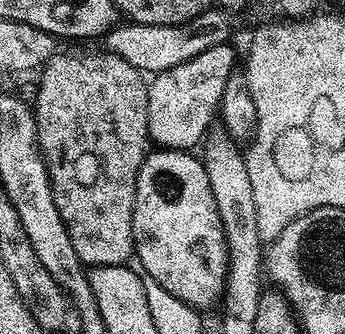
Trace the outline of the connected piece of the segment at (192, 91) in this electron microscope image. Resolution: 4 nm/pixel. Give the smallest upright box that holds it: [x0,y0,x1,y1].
[147,43,236,151]

